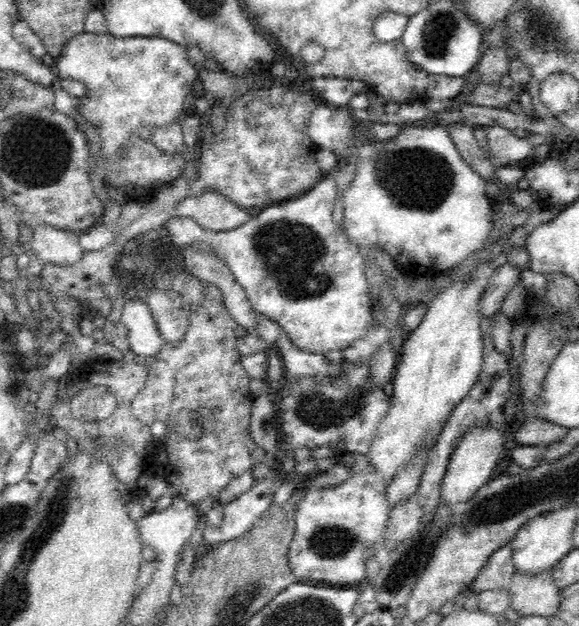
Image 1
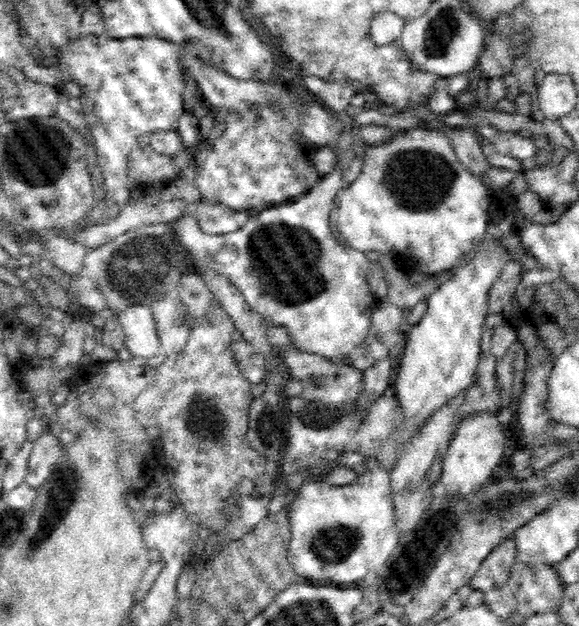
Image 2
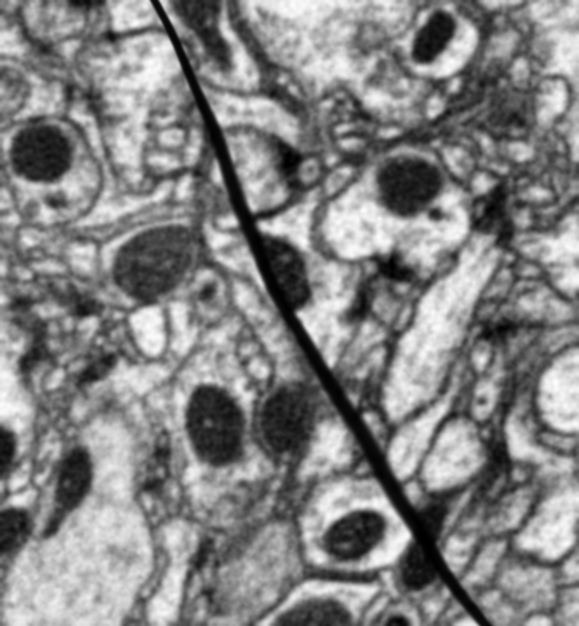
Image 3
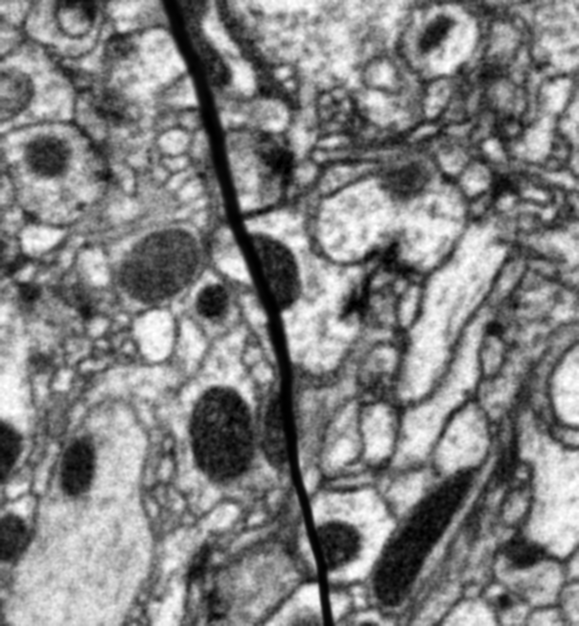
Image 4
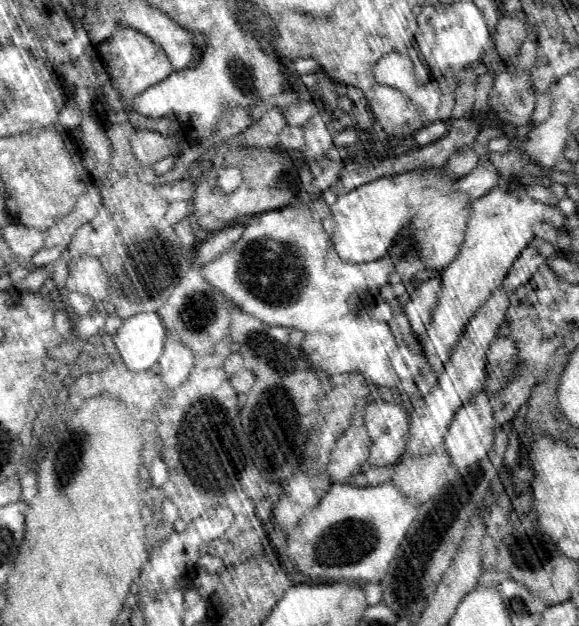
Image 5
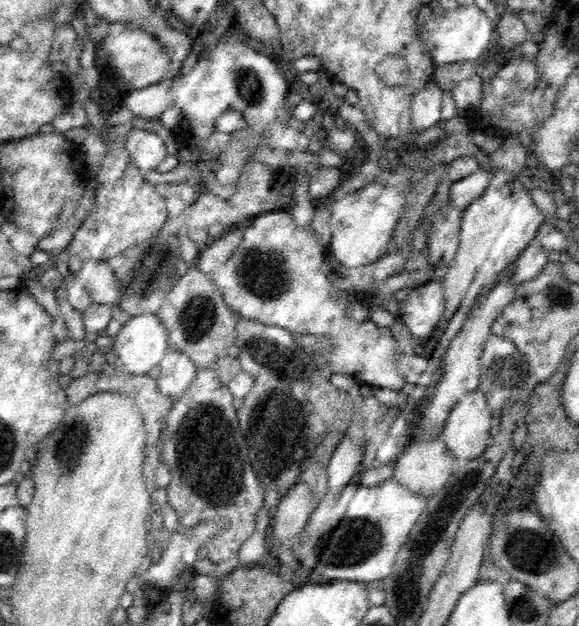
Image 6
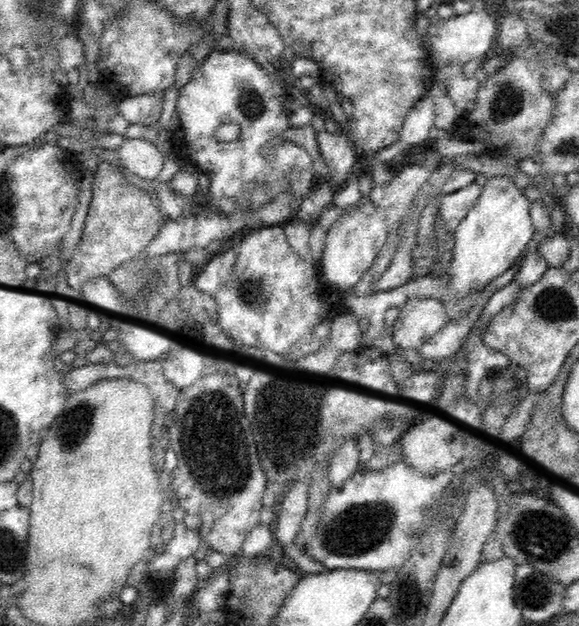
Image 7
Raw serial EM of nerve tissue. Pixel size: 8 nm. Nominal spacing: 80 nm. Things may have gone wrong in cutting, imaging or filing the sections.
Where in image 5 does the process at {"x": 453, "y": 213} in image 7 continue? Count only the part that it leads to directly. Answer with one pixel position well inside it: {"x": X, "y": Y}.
{"x": 485, "y": 176}

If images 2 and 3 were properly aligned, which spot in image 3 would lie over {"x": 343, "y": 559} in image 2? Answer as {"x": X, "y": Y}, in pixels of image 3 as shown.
{"x": 359, "y": 550}

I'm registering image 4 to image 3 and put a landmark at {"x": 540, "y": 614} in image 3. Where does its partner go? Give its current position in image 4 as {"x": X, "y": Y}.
{"x": 541, "y": 611}

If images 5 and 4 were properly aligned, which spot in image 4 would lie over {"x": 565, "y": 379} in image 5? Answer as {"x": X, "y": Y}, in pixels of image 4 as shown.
{"x": 560, "y": 380}

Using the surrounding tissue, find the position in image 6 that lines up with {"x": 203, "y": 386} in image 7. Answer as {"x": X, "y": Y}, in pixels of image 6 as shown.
{"x": 196, "y": 405}

